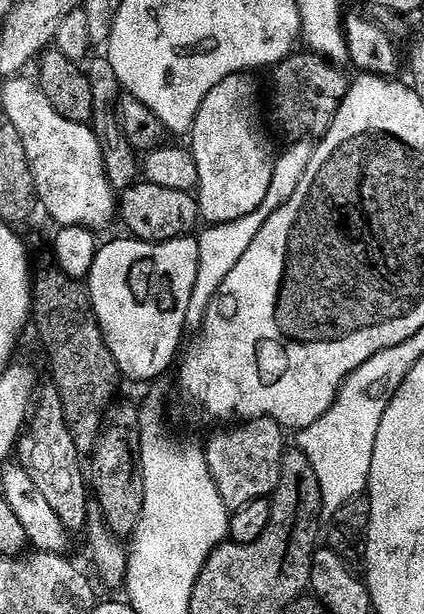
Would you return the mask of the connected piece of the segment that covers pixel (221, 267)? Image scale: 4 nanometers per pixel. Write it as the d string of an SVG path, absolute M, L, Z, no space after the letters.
M295 143L291 150L287 153L287 158L281 162L281 159L274 162L272 181L267 189L265 199L260 203L255 212L245 216L239 220L233 220L227 223L220 223L208 226L207 231L198 236L198 271L197 282L193 287L192 298L189 299L189 308L186 311L187 329L193 331L200 330L206 321L207 311L211 306L217 291L221 287L221 283L225 281L225 276L233 271L237 263L241 261L241 256L245 255L249 247L256 238L258 231L268 221L269 216L280 209L285 202L291 198L293 191L297 191L299 181L303 177L303 173L309 167L309 157L311 155L312 146L307 143Z

